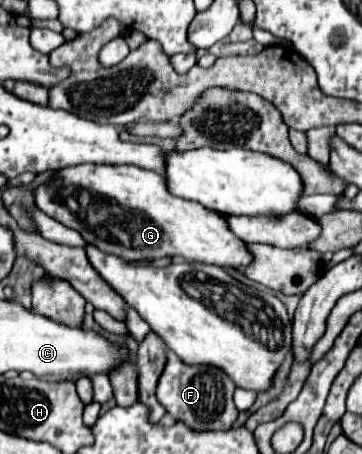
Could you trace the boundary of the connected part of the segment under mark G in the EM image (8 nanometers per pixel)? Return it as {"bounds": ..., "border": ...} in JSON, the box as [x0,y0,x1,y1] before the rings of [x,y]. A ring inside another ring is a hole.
{"bounds":[33,163,251,267],"border":[[[95,163],[63,167],[47,183],[37,185],[33,197],[43,213],[79,231],[87,243],[127,261],[155,261],[171,255],[219,267],[251,263],[245,243],[235,239],[221,213],[173,197],[155,171]]]}

